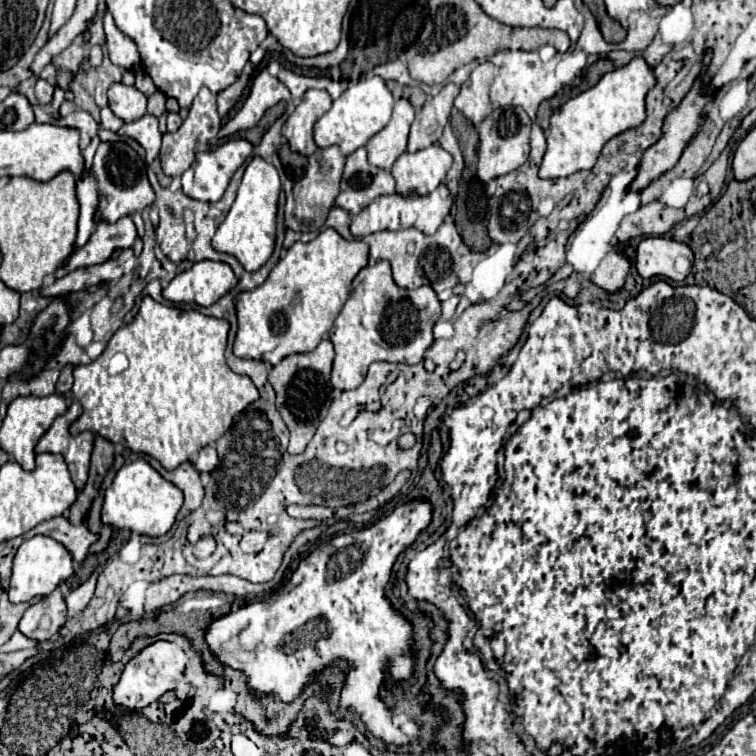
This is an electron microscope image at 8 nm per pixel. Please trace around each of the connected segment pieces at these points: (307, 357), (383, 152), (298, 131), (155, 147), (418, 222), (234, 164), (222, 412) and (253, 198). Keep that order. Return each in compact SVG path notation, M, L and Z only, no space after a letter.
M322 339L320 345L310 353L288 355L276 367L272 367L268 381L276 391L276 409L280 411L284 423L290 429L290 445L288 453L298 455L306 449L316 427L322 419L322 411L326 409L330 395L330 369L334 361L334 347L330 339Z
M408 99L396 101L390 123L366 143L368 163L388 171L394 165L394 161L406 151L412 121L414 121L414 109L410 101Z
M310 89L302 97L302 103L294 109L282 127L282 135L288 139L290 149L302 155L312 155L318 147L314 143L312 127L330 109L332 99L324 89Z
M144 115L132 123L124 123L122 129L118 131L120 135L128 135L132 139L136 139L144 149L146 149L146 157L148 157L148 163L152 163L158 153L160 153L160 139L162 139L162 133L158 129L158 119L154 115Z
M444 183L434 193L428 193L428 195L414 195L414 197L406 197L406 199L398 193L380 195L352 219L350 231L354 237L366 237L370 233L378 233L378 231L386 231L386 229L396 231L396 229L416 227L420 231L426 231L426 235L432 235L442 225L444 217L450 213L450 207L452 207L452 195Z
M230 139L224 145L216 147L214 151L198 153L196 161L182 175L182 191L184 191L184 195L188 195L192 199L198 199L198 201L206 201L206 203L216 203L224 195L224 191L226 191L232 175L236 173L236 169L252 155L252 149L254 149L254 145L250 141L246 141L246 139Z
M148 295L142 297L140 311L128 325L120 327L112 335L112 339L106 343L104 353L88 365L74 367L72 393L82 405L82 414L70 426L71 435L92 431L112 443L120 443L132 449L134 453L152 455L168 471L188 461L194 451L200 451L206 445L214 445L218 435L224 435L230 429L232 417L244 411L254 399L258 399L258 389L250 381L250 377L238 375L226 365L224 351L229 330L230 323L226 319L208 317L196 309L180 311L176 307L162 305Z
M254 157L242 177L234 205L230 207L224 223L212 237L212 247L222 253L234 255L246 271L258 271L274 251L276 239L276 209L280 195L280 177L272 163L262 157Z

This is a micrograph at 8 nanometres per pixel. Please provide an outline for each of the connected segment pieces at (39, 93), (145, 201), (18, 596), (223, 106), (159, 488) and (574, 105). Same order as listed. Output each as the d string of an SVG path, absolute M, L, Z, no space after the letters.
M38 79L36 87L34 87L34 93L36 93L36 99L38 99L40 105L50 105L50 101L52 101L52 91L54 91L54 87L52 87L48 81Z
M100 141L96 155L94 155L92 171L96 175L98 191L102 191L102 195L98 195L98 209L108 223L116 223L120 217L142 211L154 203L156 195L148 183L144 161L138 157L138 153L128 143L124 143L124 141L116 141L116 143Z
M36 535L32 539L26 539L18 547L16 557L14 557L14 569L12 569L10 591L8 591L10 601L12 603L22 603L22 601L30 601L32 597L50 595L72 573L74 573L72 555L62 543L58 543L56 539L50 539L46 535Z
M248 62L244 67L244 71L240 73L240 77L228 89L218 93L218 113L220 113L220 117L224 117L236 105L236 101L240 99L240 95L243 94L244 89L249 84L250 75L252 75L254 69L254 65Z
M136 459L126 463L114 477L112 485L106 489L104 507L102 507L102 523L108 523L116 529L130 529L140 535L160 537L170 531L176 521L176 515L184 503L182 491L166 481L146 459Z
M634 57L628 65L602 75L594 87L572 97L558 111L554 111L550 117L550 127L546 131L548 149L540 165L540 177L554 179L572 175L582 169L592 169L602 147L612 137L624 133L626 129L638 127L646 119L644 99L654 85L656 77L652 67L642 57Z

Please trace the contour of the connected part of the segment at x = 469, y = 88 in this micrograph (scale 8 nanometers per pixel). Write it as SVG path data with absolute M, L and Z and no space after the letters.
M490 61L480 63L470 79L462 85L458 97L454 99L454 107L464 113L466 119L470 119L476 127L486 119L486 115L492 113L492 103L488 97L490 85L494 81L494 65Z

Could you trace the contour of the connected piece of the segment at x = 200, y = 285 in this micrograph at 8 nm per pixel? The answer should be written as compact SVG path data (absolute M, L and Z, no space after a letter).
M198 261L188 271L176 275L162 291L164 299L172 303L212 305L238 283L232 267L220 261Z

